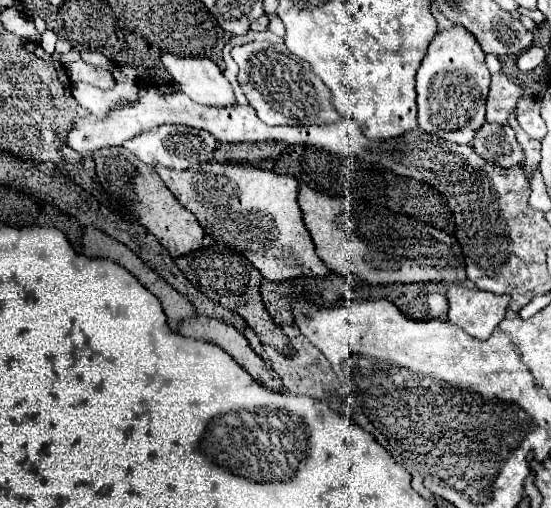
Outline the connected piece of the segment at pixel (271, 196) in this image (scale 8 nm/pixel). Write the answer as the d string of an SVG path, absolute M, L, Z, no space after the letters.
M216 161L184 171L160 165L156 171L174 197L196 215L204 231L218 245L230 243L230 249L244 257L248 255L266 281L330 275L330 269L316 255L312 237L302 223L302 209L296 205L298 181L294 177L262 171L252 165L224 165Z

